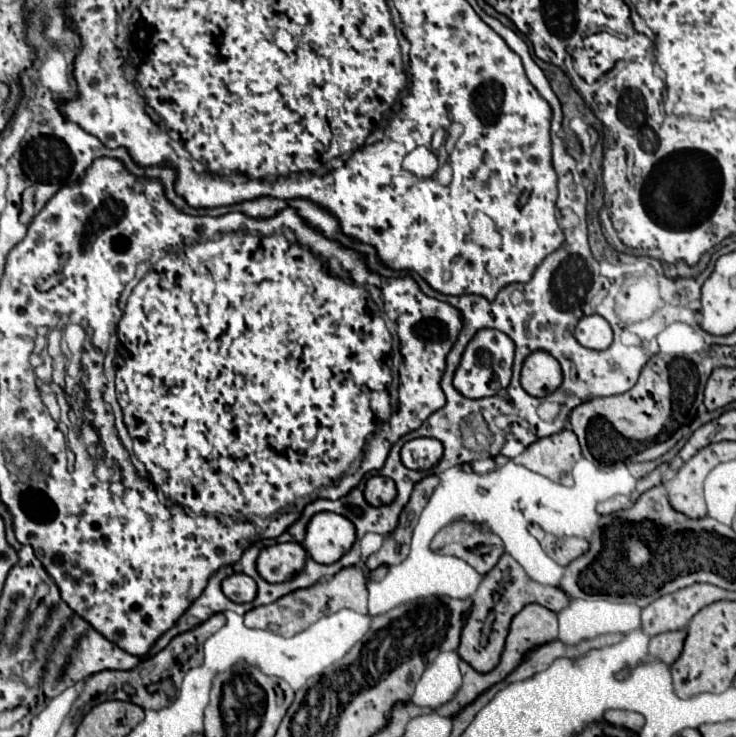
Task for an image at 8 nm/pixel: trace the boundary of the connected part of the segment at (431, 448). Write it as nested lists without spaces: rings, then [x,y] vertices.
[[[413,438],[401,448],[401,460],[409,470],[431,470],[443,456],[443,444],[435,438]]]

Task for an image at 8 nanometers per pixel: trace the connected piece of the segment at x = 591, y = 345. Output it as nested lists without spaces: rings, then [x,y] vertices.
[[[595,314],[595,316],[587,316],[579,320],[575,328],[575,338],[581,346],[589,350],[607,350],[613,342],[613,332],[607,320]]]

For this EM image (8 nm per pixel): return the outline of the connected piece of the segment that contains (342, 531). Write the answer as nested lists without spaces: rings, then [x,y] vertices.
[[[315,514],[307,526],[305,548],[319,564],[333,564],[355,544],[355,526],[341,514]]]

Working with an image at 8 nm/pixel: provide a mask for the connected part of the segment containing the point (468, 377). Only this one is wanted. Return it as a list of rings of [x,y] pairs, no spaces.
[[[491,328],[479,330],[463,352],[461,364],[453,378],[453,386],[465,398],[485,398],[485,396],[503,394],[511,382],[513,356],[515,356],[515,344],[507,334],[499,330],[491,330]]]

